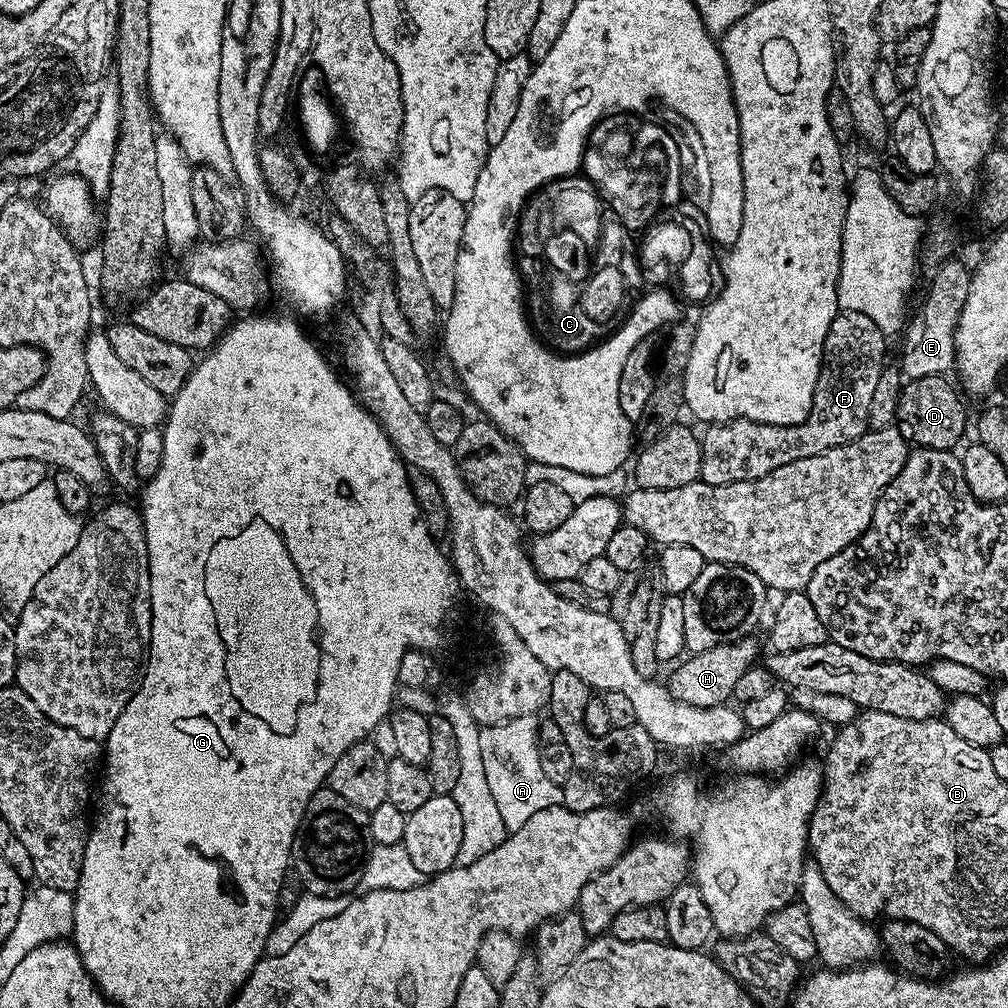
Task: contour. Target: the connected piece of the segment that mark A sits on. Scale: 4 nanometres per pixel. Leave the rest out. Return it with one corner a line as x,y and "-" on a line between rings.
535,715
519,716
504,724
490,724
480,729
479,747
482,750
483,767
494,803
502,813
502,822
506,822
509,833
526,826
526,822
530,822
538,810
555,808
564,803
561,785
550,782
542,770
536,737
539,729
540,720

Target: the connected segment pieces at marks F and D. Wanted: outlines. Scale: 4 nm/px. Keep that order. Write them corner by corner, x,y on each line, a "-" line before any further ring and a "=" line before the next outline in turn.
841,311
830,322
824,343
824,362
812,399
812,409
801,424
759,424
753,420
730,420
727,424
710,424
699,437
702,446
700,479
705,484
729,484
766,478
786,462
798,458
820,456
834,446
858,439
869,431
870,401
878,383
878,374
886,366
884,360
886,337
866,314
=
926,375
908,380
899,395
896,411
898,427
905,439
917,447
951,451
957,447
966,430
966,406
947,380
945,375

